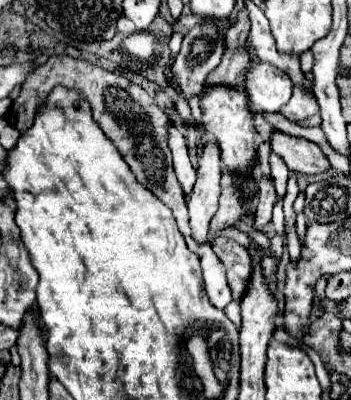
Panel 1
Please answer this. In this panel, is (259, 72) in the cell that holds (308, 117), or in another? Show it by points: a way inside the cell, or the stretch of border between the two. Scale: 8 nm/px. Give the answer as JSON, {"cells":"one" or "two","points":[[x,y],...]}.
{"cells":"two","points":[[280,112],[280,109],[284,108],[284,105],[287,105],[288,101],[290,101],[290,99],[292,98],[293,86]]}

